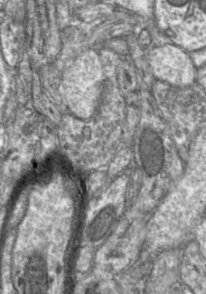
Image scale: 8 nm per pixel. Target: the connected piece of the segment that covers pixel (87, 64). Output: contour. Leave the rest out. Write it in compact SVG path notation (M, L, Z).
M98 48L81 53L61 73L61 95L69 112L82 120L91 119L100 105L104 70Z

